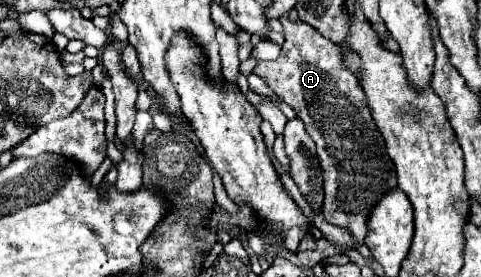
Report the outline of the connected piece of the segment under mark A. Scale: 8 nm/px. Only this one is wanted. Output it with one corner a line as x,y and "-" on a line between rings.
280,16
284,26
282,52
272,62
258,62
254,74
304,122
308,136
316,142
316,154
324,170
324,204
322,216
328,224
346,228
354,246
366,236
366,216
370,208
390,190
396,188
396,168
386,154
372,114
366,106
364,92
342,62
340,48
324,40
312,26

